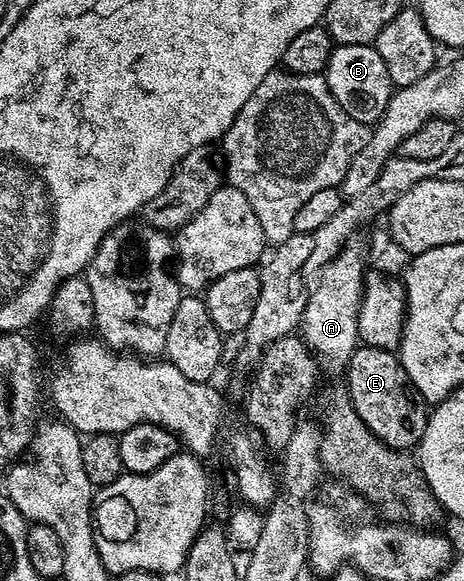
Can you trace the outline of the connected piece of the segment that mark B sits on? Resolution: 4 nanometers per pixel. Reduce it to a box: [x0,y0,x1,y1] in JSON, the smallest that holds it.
[325,44,393,126]

